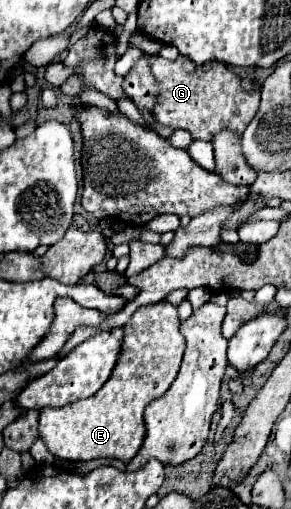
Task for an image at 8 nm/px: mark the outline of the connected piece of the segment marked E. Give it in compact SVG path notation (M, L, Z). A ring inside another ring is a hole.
M157 303L157 305L145 305L139 307L127 325L123 325L123 345L119 359L113 367L113 375L109 381L91 397L75 401L65 407L45 407L39 413L39 435L45 441L47 449L67 461L91 461L99 457L107 459L121 459L129 463L145 439L145 421L143 411L149 405L149 401L161 397L169 385L175 381L177 371L181 367L181 359L185 353L185 339L179 333L179 317L177 307L169 303Z

